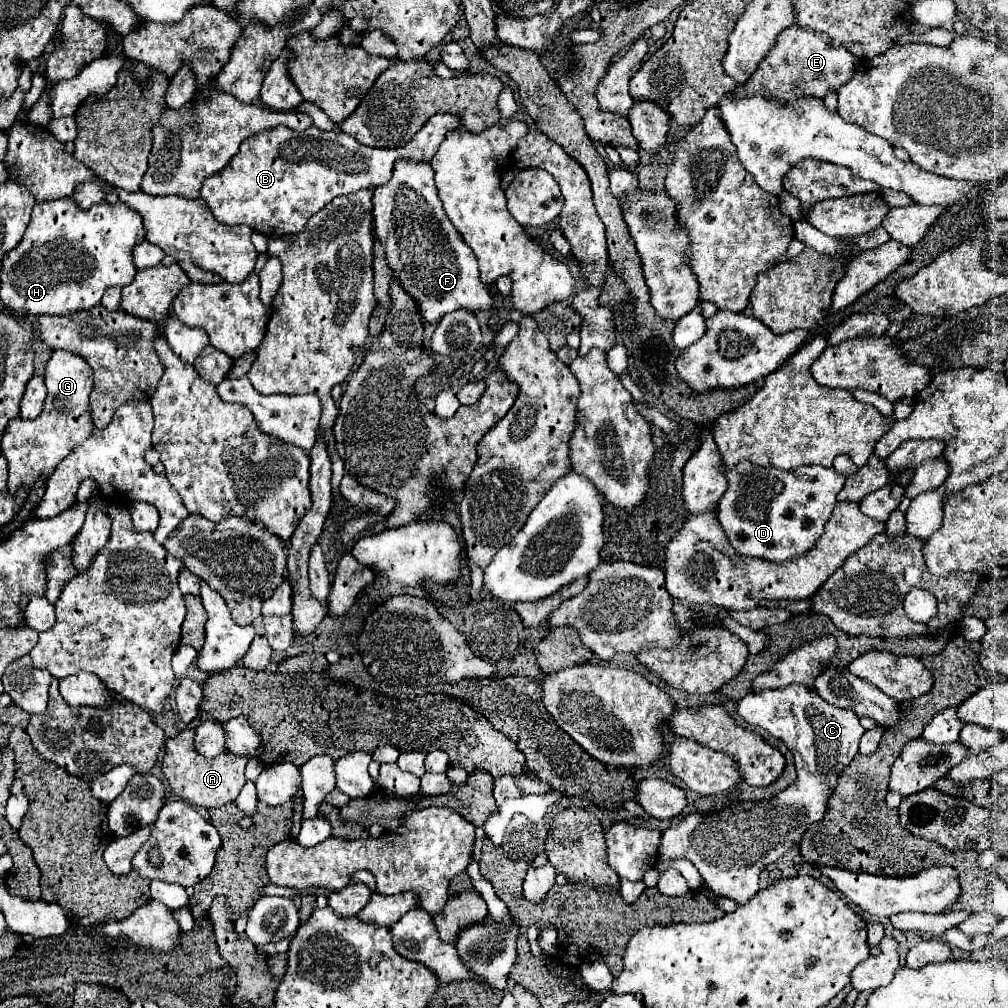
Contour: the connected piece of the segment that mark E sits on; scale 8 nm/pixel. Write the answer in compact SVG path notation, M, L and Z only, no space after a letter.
M795 25L781 31L775 47L761 61L759 69L753 77L737 87L737 95L771 95L775 99L783 99L783 103L793 103L801 97L817 97L823 99L829 91L837 93L847 79L853 77L859 59L849 53L845 47L831 47L827 35L817 35L815 31L805 31Z

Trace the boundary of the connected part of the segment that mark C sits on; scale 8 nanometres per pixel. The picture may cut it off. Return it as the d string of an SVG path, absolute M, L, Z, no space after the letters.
M803 685L747 693L737 701L735 713L751 727L763 727L791 749L797 781L769 801L743 801L717 813L693 813L683 817L677 825L663 831L659 859L689 859L713 891L745 905L747 899L759 891L761 869L775 863L793 845L797 845L805 829L823 817L825 799L835 787L839 773L857 755L857 743L865 729L853 711L829 705L815 691Z

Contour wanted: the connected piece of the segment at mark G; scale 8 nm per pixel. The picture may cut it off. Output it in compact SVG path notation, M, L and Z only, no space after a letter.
M53 351L51 359L47 361L43 379L47 387L47 399L41 415L33 421L21 417L11 419L3 433L1 451L9 463L9 481L7 481L9 495L17 495L21 487L25 487L27 493L31 493L39 477L49 479L55 467L77 445L89 439L95 429L91 419L91 405L89 405L93 377L91 377L91 367L87 365L85 359L73 355L71 351Z

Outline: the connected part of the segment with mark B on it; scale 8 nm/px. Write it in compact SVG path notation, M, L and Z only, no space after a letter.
M449 113L433 115L407 145L397 149L367 147L343 131L321 131L317 127L295 131L281 125L245 139L229 165L205 179L201 197L219 223L243 223L269 239L297 235L305 229L309 217L337 195L387 183L397 159L429 163L445 139L445 133L457 125L459 119Z

